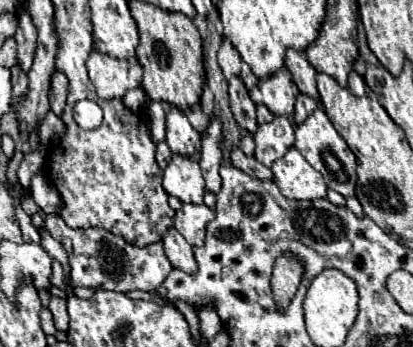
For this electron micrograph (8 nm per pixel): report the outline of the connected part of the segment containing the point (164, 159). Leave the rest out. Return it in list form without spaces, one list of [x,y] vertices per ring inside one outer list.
[[[160,142],[160,144],[156,146],[156,160],[158,160],[160,168],[166,168],[168,162],[172,160],[172,150],[168,148],[166,142]]]

